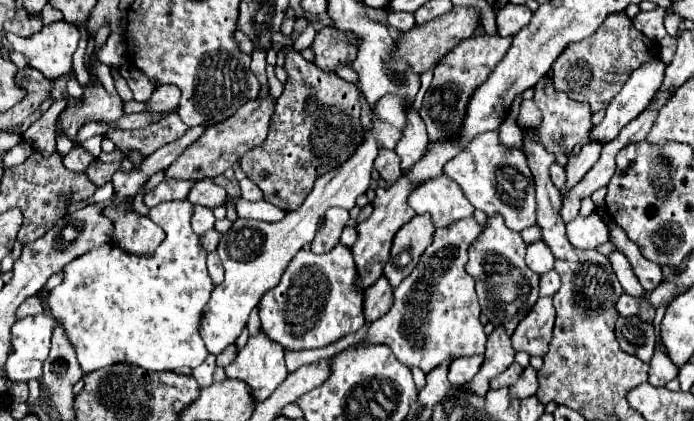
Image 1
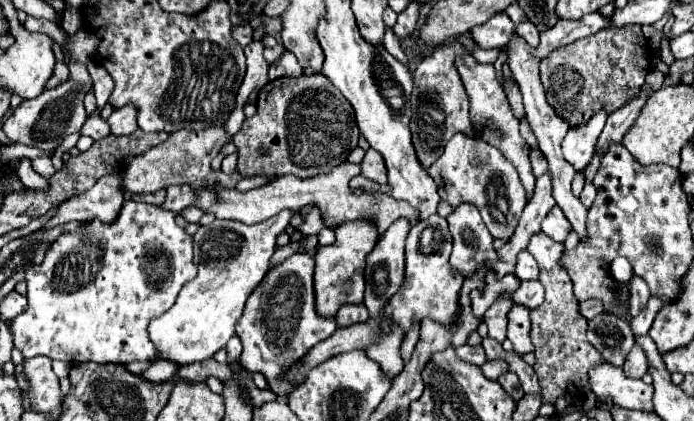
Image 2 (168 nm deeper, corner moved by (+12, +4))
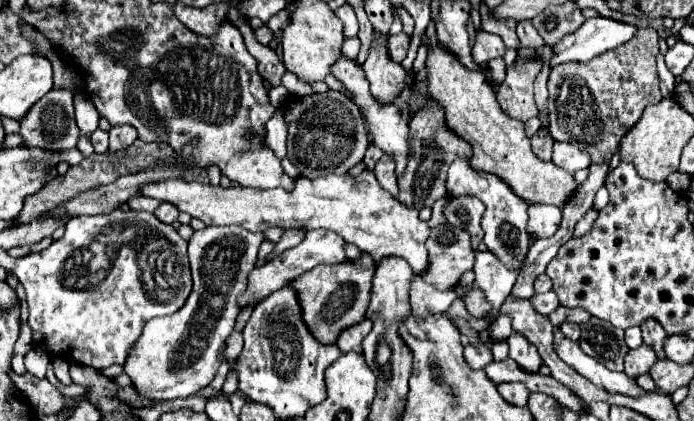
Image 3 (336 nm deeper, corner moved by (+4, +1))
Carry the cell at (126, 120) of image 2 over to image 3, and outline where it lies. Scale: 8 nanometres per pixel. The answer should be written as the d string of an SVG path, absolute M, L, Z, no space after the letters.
M112 126L108 136L110 136L110 140L108 140L108 150L110 152L124 150L138 138L136 128L128 128L128 126Z

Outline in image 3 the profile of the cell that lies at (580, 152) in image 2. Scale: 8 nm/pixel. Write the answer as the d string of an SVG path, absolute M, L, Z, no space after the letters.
M554 142L552 150L552 162L566 172L576 172L580 168L588 168L588 154L580 152L574 148L574 144L564 144L564 142Z

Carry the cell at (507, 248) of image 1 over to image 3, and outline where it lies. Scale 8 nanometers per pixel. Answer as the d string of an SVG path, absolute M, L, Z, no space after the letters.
M452 196L444 208L444 216L456 228L464 228L472 236L472 248L476 250L482 242L482 228L480 218L484 214L484 204L476 196Z

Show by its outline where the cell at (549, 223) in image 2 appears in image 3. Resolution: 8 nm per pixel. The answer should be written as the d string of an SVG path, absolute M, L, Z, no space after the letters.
M532 204L528 208L528 234L530 238L550 238L562 220L562 212L556 206L546 206L546 204Z

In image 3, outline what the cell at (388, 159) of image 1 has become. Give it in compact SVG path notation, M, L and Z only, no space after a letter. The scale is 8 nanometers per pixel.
M382 156L374 168L376 180L380 180L380 186L384 190L388 190L392 196L396 196L398 192L398 184L396 184L396 172L394 172L394 160L392 156Z

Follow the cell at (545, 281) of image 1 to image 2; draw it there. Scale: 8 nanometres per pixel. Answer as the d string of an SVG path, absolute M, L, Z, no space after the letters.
M534 279L534 281L522 281L520 283L520 289L516 291L514 303L520 303L520 305L524 305L528 309L534 309L542 301L544 301L544 285L538 279Z

